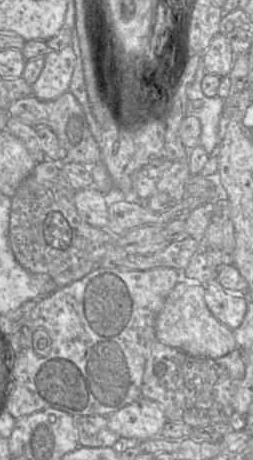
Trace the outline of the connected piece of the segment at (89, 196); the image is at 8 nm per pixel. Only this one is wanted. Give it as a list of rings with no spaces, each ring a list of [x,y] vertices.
[[[90,187],[76,191],[74,198],[76,210],[83,221],[95,228],[107,228],[108,196],[96,187]]]

